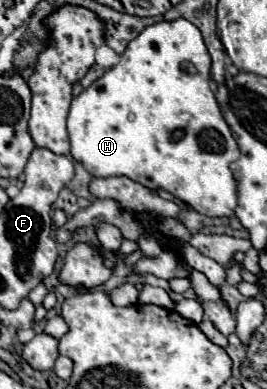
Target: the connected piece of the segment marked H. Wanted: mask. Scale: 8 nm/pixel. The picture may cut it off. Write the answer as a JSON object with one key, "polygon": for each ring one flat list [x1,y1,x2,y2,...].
{"polygon":[[177,19,177,21,163,21,163,23,155,23,149,25,141,31,141,35,137,39,133,39,125,53,121,55,121,61,111,67,109,71,105,71,103,77,99,77,89,89,81,91,73,103,71,103,71,111,67,117,67,131,69,131,69,139,71,139,71,157,75,161,79,161,93,177,129,177,141,185,145,185,147,189,153,191,165,191,169,195,173,195,179,201,185,201,187,205,191,205,195,211,209,215,209,217,231,217,235,213,237,207,237,187,235,187,235,177,229,169,231,161,239,159,239,147,231,135,229,125,225,123,219,103,215,101,213,91,209,89,209,67,211,67,211,57,207,53,207,47,203,43,201,31,189,23,187,19]]}

